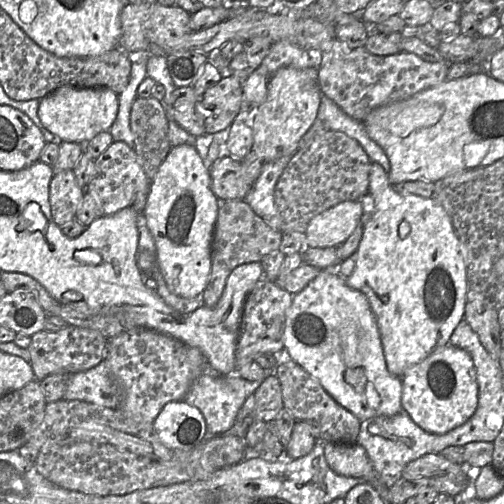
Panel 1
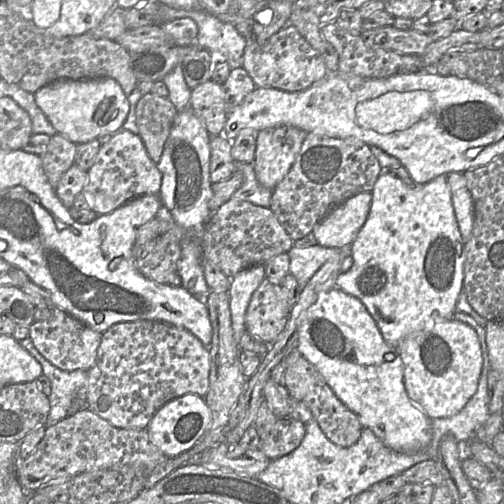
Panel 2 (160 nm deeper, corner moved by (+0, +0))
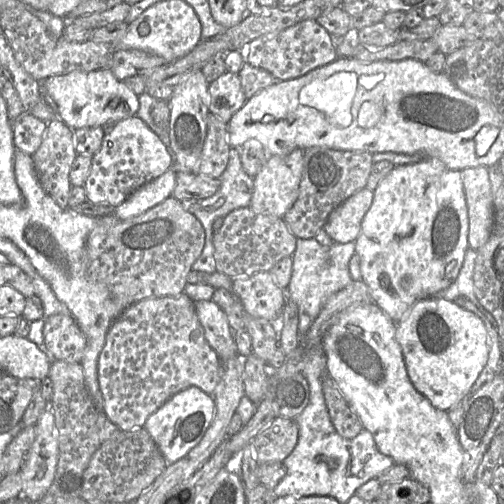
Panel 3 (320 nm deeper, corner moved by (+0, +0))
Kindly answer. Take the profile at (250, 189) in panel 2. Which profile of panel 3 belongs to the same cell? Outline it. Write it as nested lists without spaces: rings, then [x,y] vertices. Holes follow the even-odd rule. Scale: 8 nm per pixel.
[[[231,147],[229,150],[228,164],[222,175],[219,177],[220,187],[217,192],[205,199],[184,199],[181,200],[183,207],[192,213],[202,224],[205,231],[205,243],[203,250],[199,257],[192,265],[192,270],[203,271],[207,273],[213,273],[216,270],[216,263],[213,256],[213,224],[217,218],[224,218],[231,211],[241,208],[248,207],[251,202],[253,194],[253,180],[243,169],[239,148]]]

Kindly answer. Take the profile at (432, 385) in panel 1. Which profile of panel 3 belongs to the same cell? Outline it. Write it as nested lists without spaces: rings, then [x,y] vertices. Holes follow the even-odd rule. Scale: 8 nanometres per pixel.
[[[440,297],[418,300],[396,322],[396,340],[416,390],[445,412],[468,394],[488,361],[487,331],[481,319]]]

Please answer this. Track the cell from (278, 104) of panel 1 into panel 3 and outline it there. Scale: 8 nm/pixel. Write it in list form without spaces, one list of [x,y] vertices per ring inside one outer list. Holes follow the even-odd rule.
[[[296,148],[287,155],[270,155],[253,180],[250,207],[254,212],[278,218],[284,217],[297,200],[304,167],[304,150]]]

